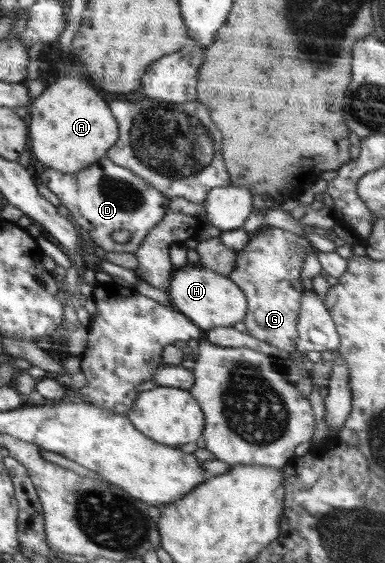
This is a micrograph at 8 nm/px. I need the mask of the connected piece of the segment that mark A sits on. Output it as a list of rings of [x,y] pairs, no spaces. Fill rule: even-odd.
[[[77,67],[65,68],[59,80],[35,99],[29,110],[32,153],[47,168],[65,173],[79,173],[95,164],[120,139],[119,122],[109,106],[81,77]]]

